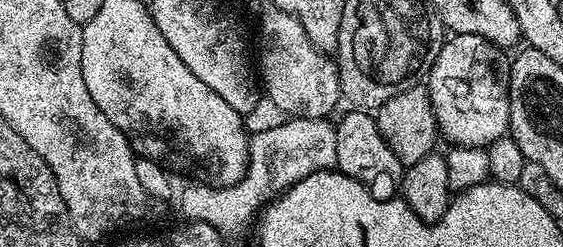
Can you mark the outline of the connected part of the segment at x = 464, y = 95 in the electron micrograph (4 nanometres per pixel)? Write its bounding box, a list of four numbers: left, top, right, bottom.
[425,34,509,148]

